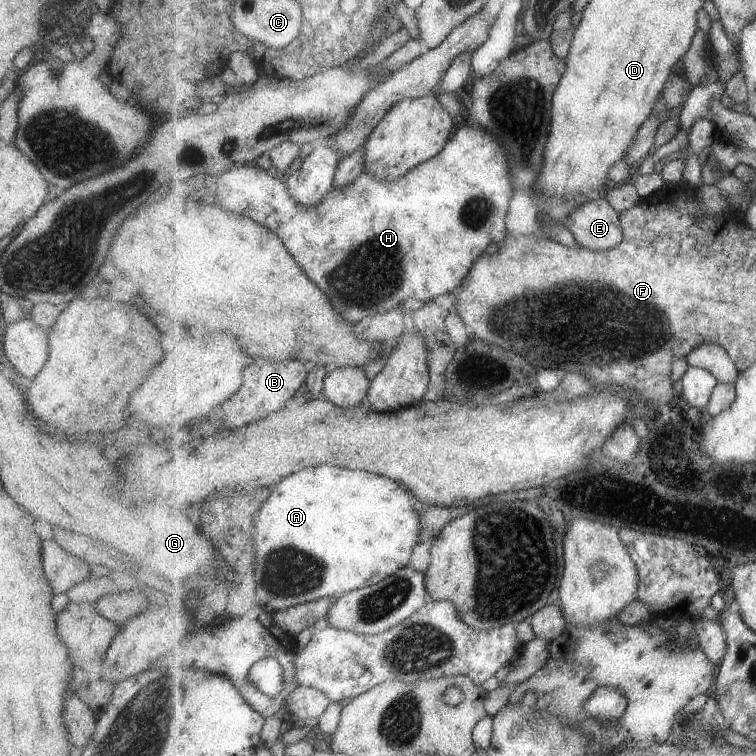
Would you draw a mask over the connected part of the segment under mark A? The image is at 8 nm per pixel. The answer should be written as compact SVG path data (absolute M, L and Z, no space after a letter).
M319 465L318 467L309 467L289 475L272 489L271 496L260 508L254 524L256 554L253 571L259 584L257 589L259 604L266 611L275 614L277 611L282 611L307 601L335 595L341 596L353 592L355 589L377 584L388 576L394 575L399 569L407 567L414 548L420 542L422 530L421 512L415 510L415 507L413 508L416 500L418 498L407 487L403 487L400 482L393 479L389 480L389 477L380 474L369 474L369 472L363 471L355 472L351 469Z

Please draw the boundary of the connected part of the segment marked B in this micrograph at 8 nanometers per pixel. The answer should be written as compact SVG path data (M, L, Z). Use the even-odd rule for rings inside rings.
M257 358L251 366L245 367L243 388L229 402L225 402L223 406L225 420L221 421L221 428L223 430L236 429L238 426L254 423L267 418L270 414L277 413L287 404L287 400L303 386L303 382L306 382L309 370L310 365L301 359L278 361L277 359Z

